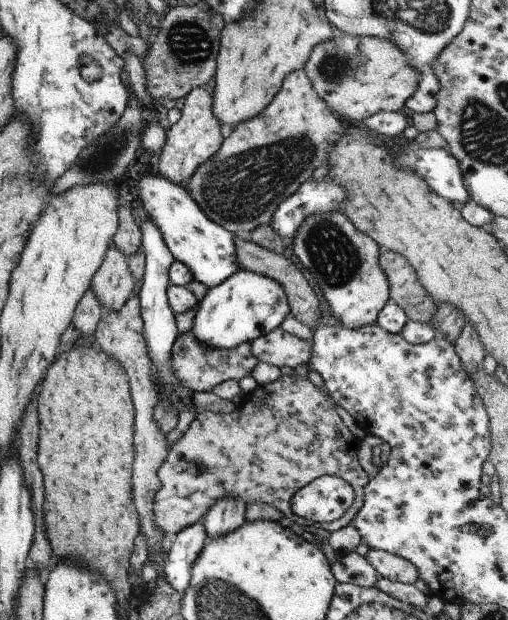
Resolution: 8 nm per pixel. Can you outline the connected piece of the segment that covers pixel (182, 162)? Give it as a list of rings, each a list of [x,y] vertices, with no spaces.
[[[202,87],[190,90],[184,98],[182,110],[180,110],[180,119],[170,126],[166,131],[166,144],[158,156],[158,172],[162,178],[168,182],[184,185],[188,178],[194,174],[194,170],[212,158],[223,145],[223,138],[220,134],[220,124],[212,114],[213,97]]]

